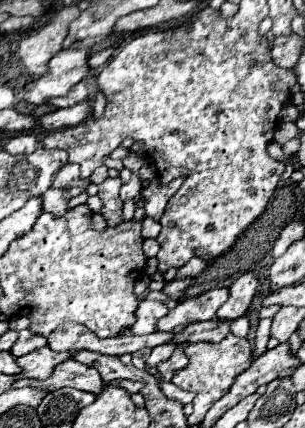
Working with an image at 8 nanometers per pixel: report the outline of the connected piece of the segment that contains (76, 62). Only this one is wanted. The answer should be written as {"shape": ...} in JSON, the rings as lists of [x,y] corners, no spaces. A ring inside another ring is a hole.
{"shape":[[[68,48],[60,50],[48,62],[48,74],[40,76],[24,102],[46,104],[50,98],[64,96],[74,84],[86,80],[90,76],[88,68],[88,52],[84,48]]]}

